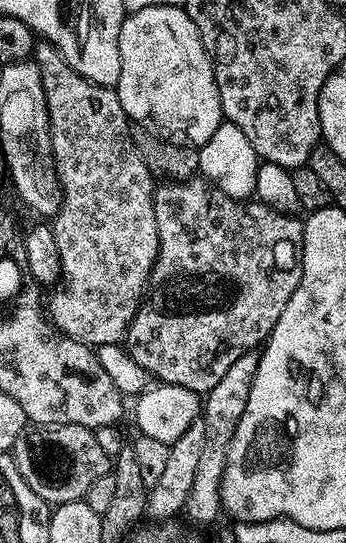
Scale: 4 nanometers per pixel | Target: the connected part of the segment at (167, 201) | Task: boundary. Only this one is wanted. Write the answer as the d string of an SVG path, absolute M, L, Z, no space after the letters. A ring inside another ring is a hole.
M201 177L159 182L154 188L154 208L156 209L156 229L158 230L158 256L150 270L150 279L146 282L146 294L142 296L142 304L138 306L138 311L132 317L126 330L124 348L127 354L135 359L136 364L143 367L147 376L154 378L155 375L155 380L158 383L175 383L184 389L205 393L212 389L212 385L216 385L216 381L220 381L220 377L224 377L225 371L241 355L261 348L265 344L276 321L280 321L280 313L284 313L292 293L296 293L296 285L300 285L302 276L303 220L274 211L257 201L245 203L243 200L228 197L215 183ZM250 295L258 295L258 299L254 299L254 303L250 303ZM230 335L234 335L234 339L238 339L238 343L230 343Z

